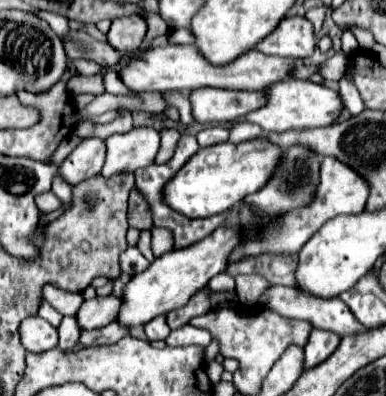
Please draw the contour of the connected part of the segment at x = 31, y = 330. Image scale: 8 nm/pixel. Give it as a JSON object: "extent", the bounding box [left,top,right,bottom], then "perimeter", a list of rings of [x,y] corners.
{"extent":[19,316,59,354],"perimeter":[[[39,316],[25,318],[19,326],[19,332],[21,332],[21,344],[25,346],[25,350],[35,354],[55,348],[59,340],[57,330]]]}

